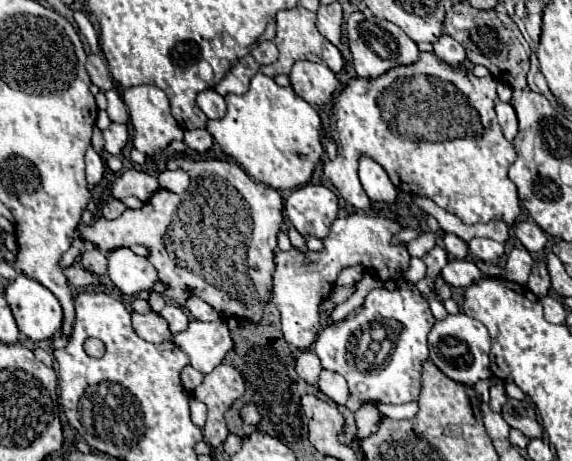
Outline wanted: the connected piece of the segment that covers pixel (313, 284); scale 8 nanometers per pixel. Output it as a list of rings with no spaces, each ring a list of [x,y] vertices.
[[[352,213],[346,217],[338,217],[332,223],[332,229],[328,237],[324,239],[324,251],[308,255],[302,255],[298,249],[290,251],[278,251],[276,253],[276,273],[274,273],[274,289],[272,289],[272,303],[280,311],[280,323],[282,323],[282,335],[286,343],[292,347],[304,351],[310,349],[316,341],[318,329],[320,329],[320,313],[318,305],[328,297],[328,293],[334,287],[336,277],[342,269],[362,263],[368,273],[382,281],[400,281],[404,273],[408,271],[410,255],[406,251],[406,245],[392,245],[390,239],[394,233],[398,233],[402,227],[394,221],[380,217],[380,215],[368,215],[368,213]]]

